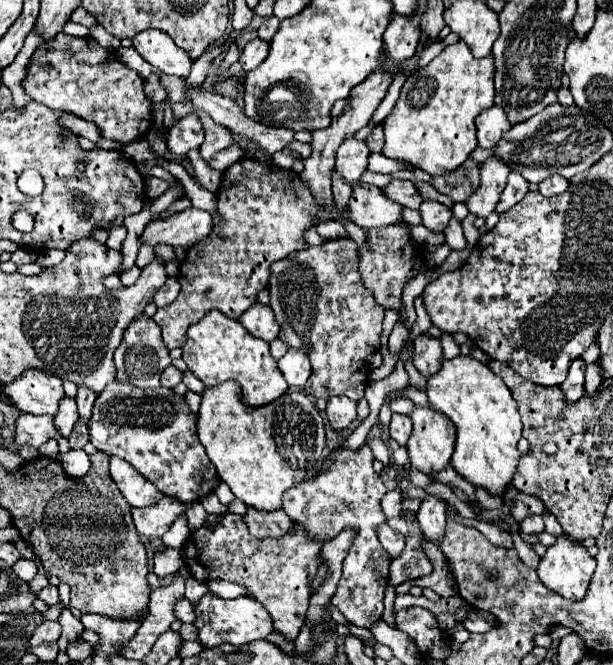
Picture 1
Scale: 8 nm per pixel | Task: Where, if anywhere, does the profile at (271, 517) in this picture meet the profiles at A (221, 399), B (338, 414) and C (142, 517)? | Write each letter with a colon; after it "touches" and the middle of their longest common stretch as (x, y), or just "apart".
A: touches (263, 510)
B: apart
C: apart

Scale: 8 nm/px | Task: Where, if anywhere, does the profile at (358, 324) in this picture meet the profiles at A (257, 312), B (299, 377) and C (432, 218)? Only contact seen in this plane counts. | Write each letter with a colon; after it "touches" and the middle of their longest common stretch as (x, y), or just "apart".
A: touches (275, 320)
B: touches (309, 363)
C: apart

